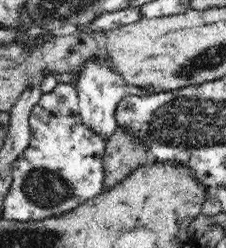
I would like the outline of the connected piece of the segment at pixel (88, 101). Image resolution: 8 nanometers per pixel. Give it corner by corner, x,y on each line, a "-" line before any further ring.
98,58
97,61
90,61
85,63
85,69
81,71
80,77
78,77
75,88
79,99
79,111
82,122
87,128
90,128
94,134
102,136
107,139
110,137
119,126
117,119
115,118
118,102
123,97
129,95
147,96
156,91
151,91
145,87
137,87
134,85
128,85
124,78
116,71
111,71
111,66
104,60
104,58

